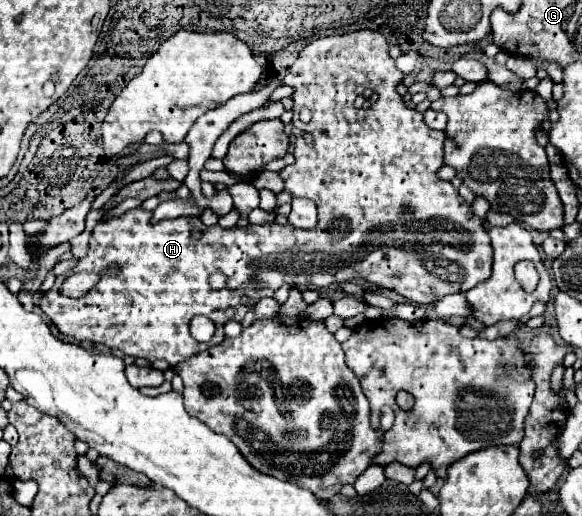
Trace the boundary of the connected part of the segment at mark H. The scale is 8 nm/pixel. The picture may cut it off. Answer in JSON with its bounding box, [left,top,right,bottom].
[39,30,493,366]

